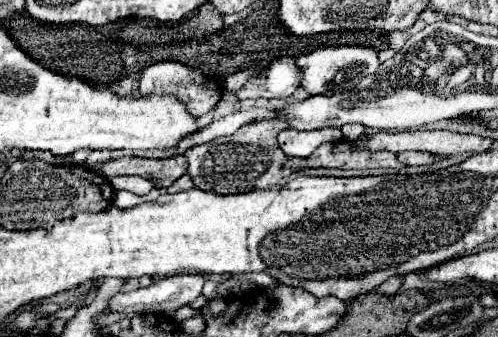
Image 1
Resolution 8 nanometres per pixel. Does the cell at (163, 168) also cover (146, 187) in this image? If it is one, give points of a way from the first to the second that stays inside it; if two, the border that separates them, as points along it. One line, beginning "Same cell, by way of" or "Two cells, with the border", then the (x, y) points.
Two cells, with the border (109, 180), (112, 180), (113, 178), (119, 176), (138, 176), (144, 177), (144, 179), (148, 179), (148, 181), (152, 183), (153, 187)

